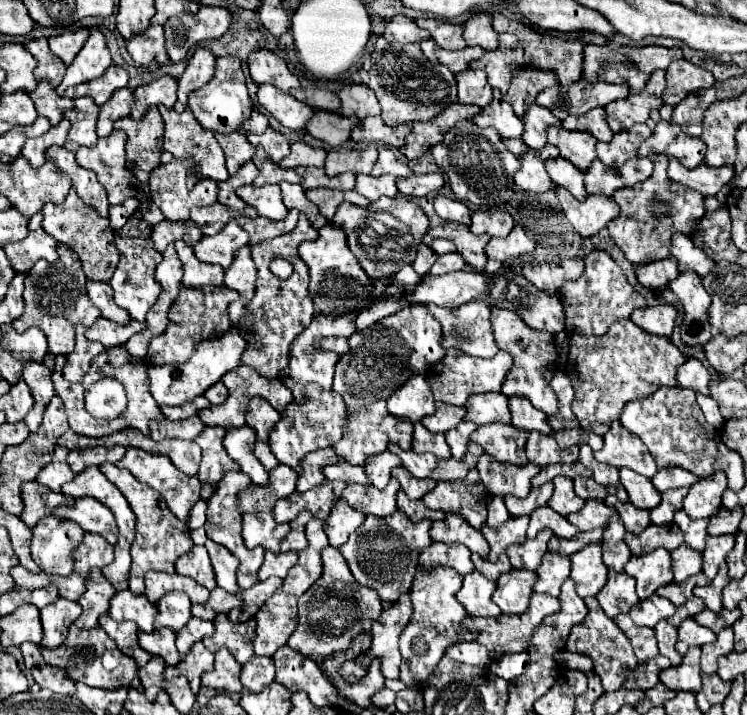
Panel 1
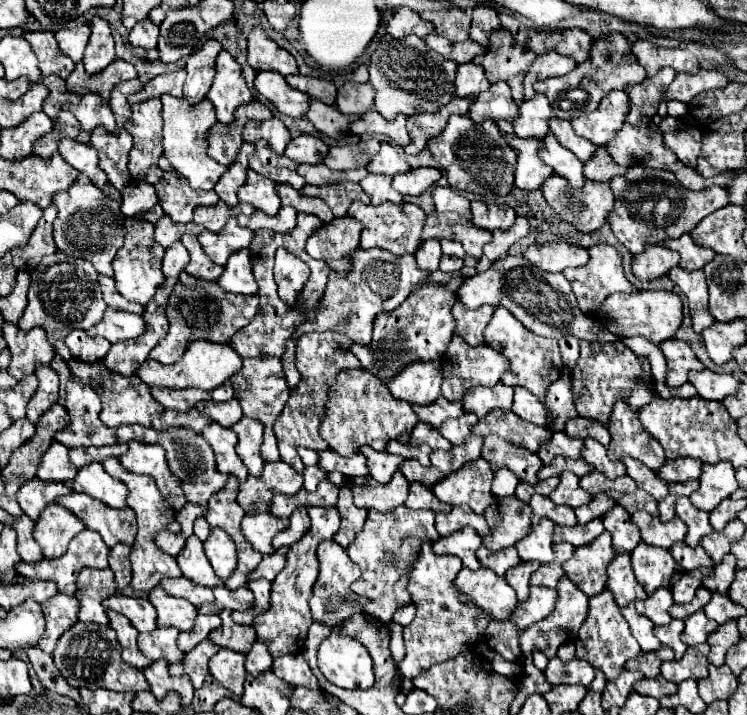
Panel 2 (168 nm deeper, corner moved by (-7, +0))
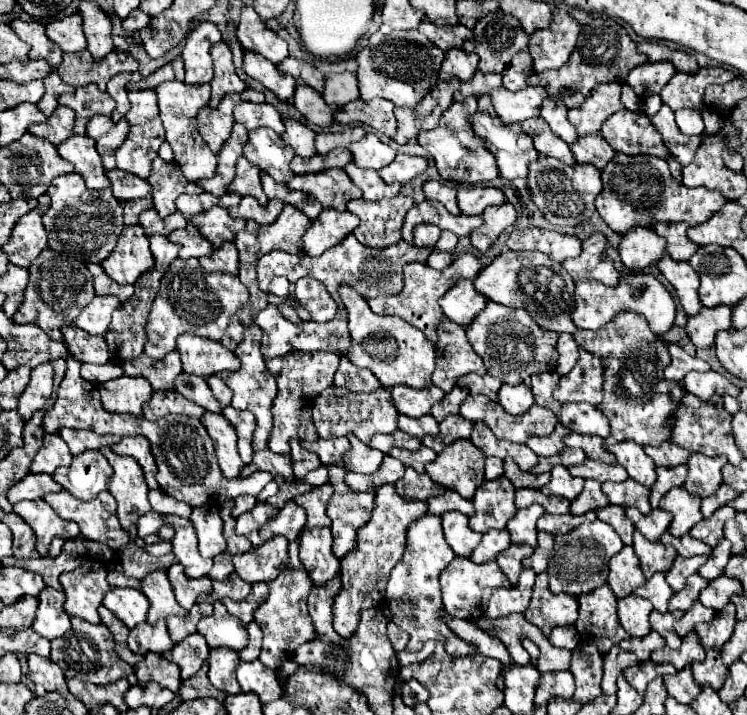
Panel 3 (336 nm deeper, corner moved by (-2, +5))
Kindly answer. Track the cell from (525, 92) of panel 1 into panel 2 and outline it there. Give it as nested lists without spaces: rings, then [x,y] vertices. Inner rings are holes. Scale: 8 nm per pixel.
[[[544,53],[534,59],[534,63],[528,67],[528,73],[524,77],[524,89],[532,89],[532,85],[540,79],[548,79],[554,75],[566,75],[576,67],[576,61],[558,53]]]

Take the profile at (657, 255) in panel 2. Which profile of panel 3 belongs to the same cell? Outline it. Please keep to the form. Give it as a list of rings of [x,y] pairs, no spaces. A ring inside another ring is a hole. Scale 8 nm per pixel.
[[[633,228],[621,238],[619,244],[621,262],[629,270],[643,270],[659,262],[663,252],[665,252],[665,242],[653,232],[653,228]]]

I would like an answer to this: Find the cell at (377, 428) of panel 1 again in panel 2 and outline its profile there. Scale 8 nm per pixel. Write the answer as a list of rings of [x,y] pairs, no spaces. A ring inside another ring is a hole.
[[[342,369],[330,387],[320,435],[332,451],[340,455],[354,455],[358,453],[360,445],[370,445],[376,451],[384,451],[386,443],[392,439],[408,443],[410,431],[416,423],[418,419],[412,405],[394,399],[388,387],[370,371]]]

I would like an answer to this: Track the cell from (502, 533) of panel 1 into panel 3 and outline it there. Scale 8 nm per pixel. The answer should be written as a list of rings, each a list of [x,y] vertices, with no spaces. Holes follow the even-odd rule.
[[[501,476],[497,480],[485,480],[473,496],[475,516],[469,518],[469,526],[475,532],[503,530],[507,520],[517,512],[515,508],[515,488],[511,482]]]

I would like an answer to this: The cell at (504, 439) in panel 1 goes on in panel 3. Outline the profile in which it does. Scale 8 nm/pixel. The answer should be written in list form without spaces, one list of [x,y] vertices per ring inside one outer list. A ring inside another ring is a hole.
[[[469,396],[461,404],[461,414],[463,418],[471,422],[485,422],[497,438],[509,440],[509,442],[519,442],[525,444],[531,436],[547,436],[559,422],[551,410],[533,406],[527,414],[513,416],[507,414],[499,402],[491,402],[489,398],[483,396]]]

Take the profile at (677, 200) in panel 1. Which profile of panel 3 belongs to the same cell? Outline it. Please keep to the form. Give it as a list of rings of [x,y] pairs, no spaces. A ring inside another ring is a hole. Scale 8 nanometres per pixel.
[[[615,154],[615,158],[601,172],[601,178],[603,192],[595,200],[597,212],[605,220],[605,224],[621,236],[633,230],[635,226],[651,228],[655,222],[663,224],[687,222],[689,226],[697,226],[709,220],[727,202],[715,190],[683,186],[679,180],[671,176],[667,162],[657,156]]]

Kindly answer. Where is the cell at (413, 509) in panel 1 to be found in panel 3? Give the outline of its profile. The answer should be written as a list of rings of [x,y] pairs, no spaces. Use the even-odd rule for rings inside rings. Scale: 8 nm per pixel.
[[[411,468],[405,470],[405,476],[395,484],[397,492],[401,498],[409,498],[409,500],[427,500],[431,496],[437,496],[443,492],[441,486],[437,486],[427,474],[419,474]]]

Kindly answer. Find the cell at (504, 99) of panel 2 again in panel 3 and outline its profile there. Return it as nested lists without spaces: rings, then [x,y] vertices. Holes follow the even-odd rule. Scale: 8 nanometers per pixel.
[[[477,72],[469,82],[461,84],[461,90],[455,92],[455,100],[463,102],[463,98],[467,94],[473,94],[473,96],[479,98],[483,94],[491,94],[491,90],[497,90],[497,88],[501,88],[501,76],[499,74]]]

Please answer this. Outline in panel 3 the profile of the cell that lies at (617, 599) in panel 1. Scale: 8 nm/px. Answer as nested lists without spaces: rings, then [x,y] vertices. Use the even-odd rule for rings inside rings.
[[[623,546],[623,550],[609,560],[609,570],[611,572],[607,584],[611,586],[617,598],[629,596],[635,588],[643,586],[645,582],[645,576],[639,568],[639,560],[631,546]]]

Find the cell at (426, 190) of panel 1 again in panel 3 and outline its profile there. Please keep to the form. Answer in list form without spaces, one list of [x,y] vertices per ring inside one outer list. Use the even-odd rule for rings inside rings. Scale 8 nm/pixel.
[[[397,154],[397,158],[389,166],[379,170],[379,176],[387,184],[391,184],[391,182],[407,184],[407,182],[411,182],[415,176],[419,176],[425,170],[427,170],[427,160],[425,158],[409,156],[409,154]]]

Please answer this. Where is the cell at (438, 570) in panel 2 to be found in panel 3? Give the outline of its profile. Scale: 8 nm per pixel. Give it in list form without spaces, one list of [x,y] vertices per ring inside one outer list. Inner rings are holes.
[[[427,514],[427,518],[419,518],[419,522],[411,522],[407,530],[407,546],[403,558],[395,564],[391,570],[389,582],[387,582],[387,592],[385,592],[385,604],[389,604],[393,612],[393,622],[409,632],[409,644],[407,652],[417,652],[423,648],[425,640],[439,640],[447,642],[447,638],[455,636],[455,632],[449,628],[447,620],[447,610],[443,610],[441,602],[441,588],[439,588],[439,574],[447,564],[455,558],[453,550],[445,542],[443,528],[441,528],[441,518]]]

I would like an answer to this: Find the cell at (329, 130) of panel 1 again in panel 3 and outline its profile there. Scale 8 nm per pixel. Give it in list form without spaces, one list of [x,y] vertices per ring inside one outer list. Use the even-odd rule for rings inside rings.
[[[297,86],[293,96],[295,108],[303,114],[303,118],[317,126],[331,126],[333,124],[333,108],[329,108],[321,94],[311,90],[309,86]]]

